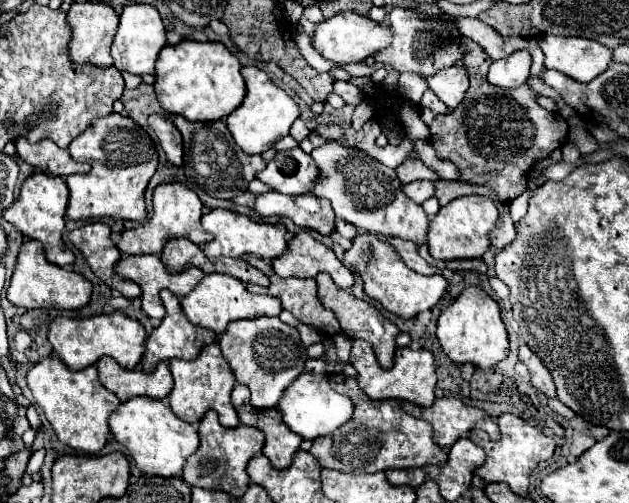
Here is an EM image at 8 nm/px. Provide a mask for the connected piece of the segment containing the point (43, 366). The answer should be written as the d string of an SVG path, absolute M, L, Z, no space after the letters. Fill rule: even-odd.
M45 357L27 373L27 385L59 441L85 453L99 453L105 447L109 439L107 419L121 401L99 383L95 365L83 371L71 371L61 359Z

